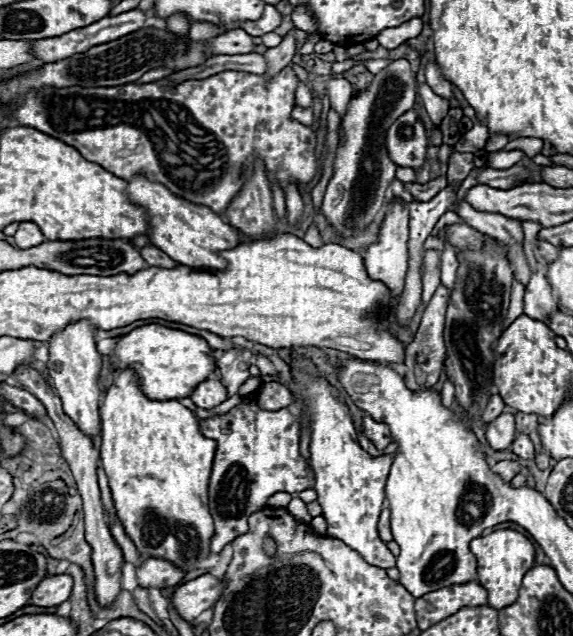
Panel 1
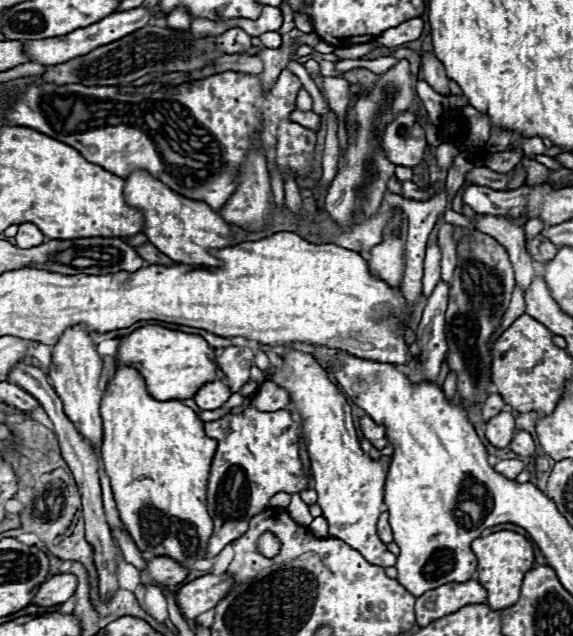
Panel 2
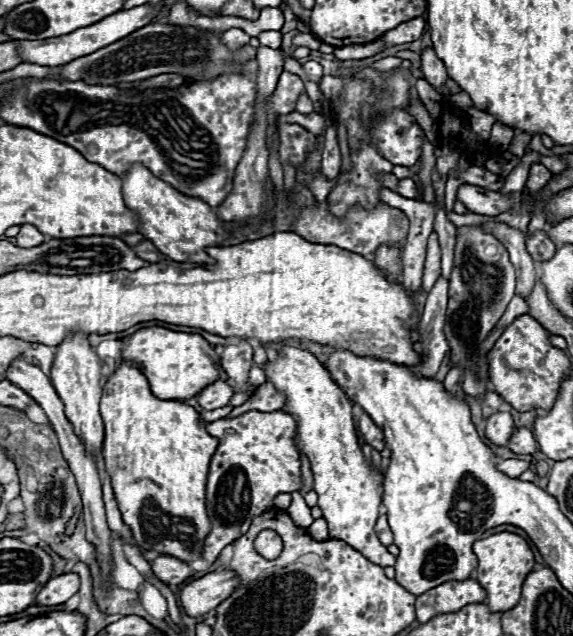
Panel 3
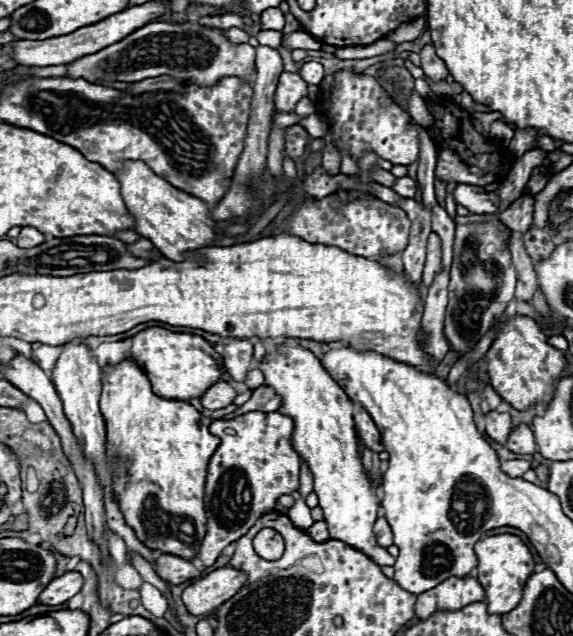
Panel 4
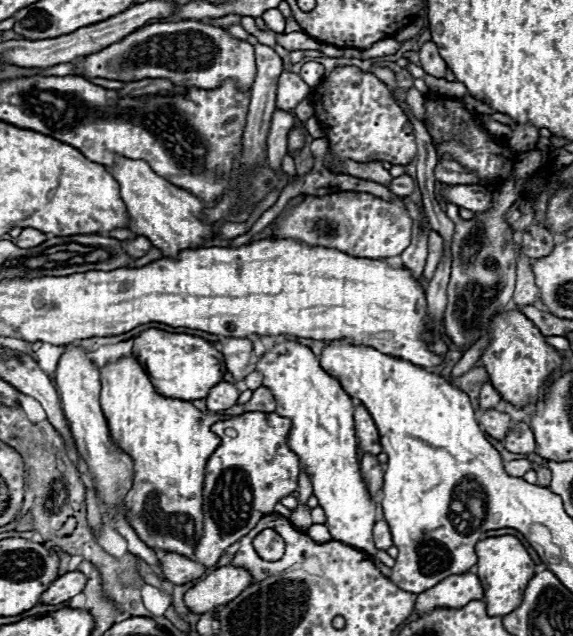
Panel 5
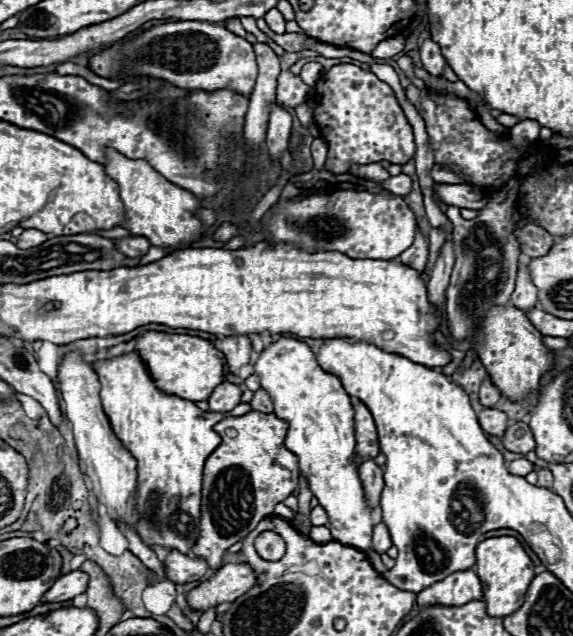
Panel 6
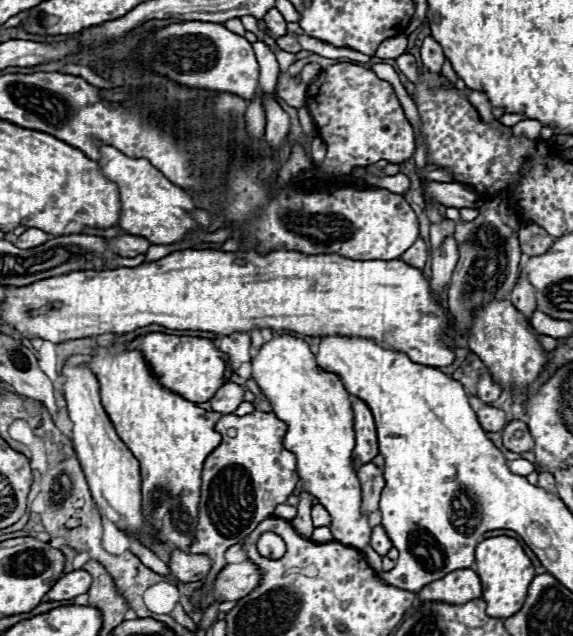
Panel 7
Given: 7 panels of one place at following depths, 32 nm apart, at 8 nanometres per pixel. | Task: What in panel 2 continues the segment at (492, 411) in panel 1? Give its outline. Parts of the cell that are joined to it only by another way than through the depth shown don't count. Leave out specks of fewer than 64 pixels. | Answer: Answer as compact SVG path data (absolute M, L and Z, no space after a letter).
M488 394L486 402L484 402L484 408L482 408L482 418L490 420L492 416L496 416L500 412L502 406L504 406L504 400L498 394Z

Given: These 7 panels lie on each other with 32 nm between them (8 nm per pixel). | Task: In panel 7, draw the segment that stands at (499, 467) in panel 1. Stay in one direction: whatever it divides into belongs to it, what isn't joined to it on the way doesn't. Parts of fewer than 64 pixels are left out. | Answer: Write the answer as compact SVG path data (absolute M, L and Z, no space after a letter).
M524 458L512 460L512 462L508 462L508 466L510 466L510 470L512 470L514 474L520 474L520 476L528 476L528 474L532 474L532 472L536 470L536 466L534 466L532 462L524 460Z

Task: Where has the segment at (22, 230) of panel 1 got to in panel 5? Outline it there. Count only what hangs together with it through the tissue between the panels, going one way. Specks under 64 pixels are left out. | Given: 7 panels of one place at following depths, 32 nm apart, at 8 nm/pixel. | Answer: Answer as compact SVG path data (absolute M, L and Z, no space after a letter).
M24 228L22 234L18 236L18 242L16 244L20 248L34 248L34 246L38 246L42 242L46 242L46 234L44 232L34 230L34 228Z

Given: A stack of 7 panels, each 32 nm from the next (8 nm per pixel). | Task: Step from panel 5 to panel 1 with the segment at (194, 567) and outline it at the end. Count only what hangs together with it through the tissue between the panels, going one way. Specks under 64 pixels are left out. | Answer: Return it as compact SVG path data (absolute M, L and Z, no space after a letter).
M148 558L136 568L136 576L142 588L168 588L184 578L184 570L176 570L176 566L164 558Z

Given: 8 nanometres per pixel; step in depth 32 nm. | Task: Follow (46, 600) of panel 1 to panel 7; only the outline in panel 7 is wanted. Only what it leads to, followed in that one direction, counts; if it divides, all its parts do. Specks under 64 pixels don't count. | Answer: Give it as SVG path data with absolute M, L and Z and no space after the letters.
M74 570L66 576L62 576L54 588L46 594L48 600L56 602L56 600L72 600L80 594L86 594L88 592L88 586L92 584L92 576L86 572L86 570Z

